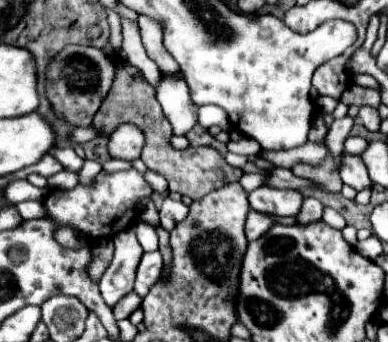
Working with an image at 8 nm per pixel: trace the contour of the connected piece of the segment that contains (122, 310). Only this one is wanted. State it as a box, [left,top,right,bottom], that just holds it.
[113,291,143,319]

